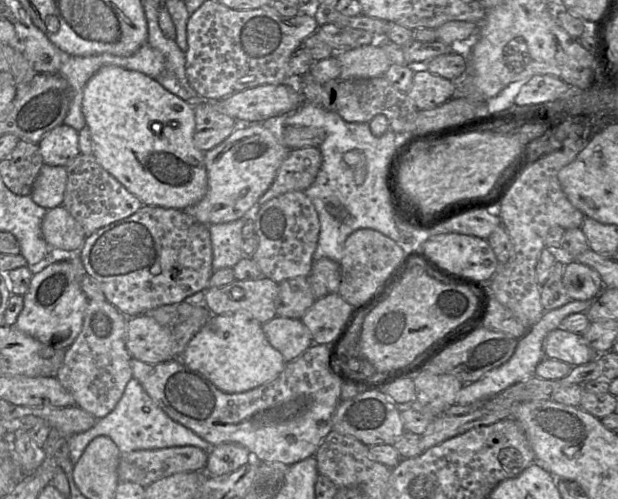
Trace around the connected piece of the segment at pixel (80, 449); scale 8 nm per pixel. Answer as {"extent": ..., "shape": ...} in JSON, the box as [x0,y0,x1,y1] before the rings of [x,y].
{"extent":[68,377,211,465],"shape":[[[132,377],[116,407],[105,417],[97,419],[89,430],[68,437],[69,458],[74,465],[80,460],[87,446],[97,437],[110,438],[120,453],[154,450],[168,447],[196,446],[210,451],[211,446],[192,430],[172,420],[147,394],[140,382]]]}

